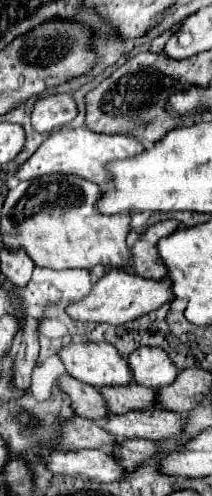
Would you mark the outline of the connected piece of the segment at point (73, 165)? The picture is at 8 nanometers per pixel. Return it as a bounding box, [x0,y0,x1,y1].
[16,127,144,185]

